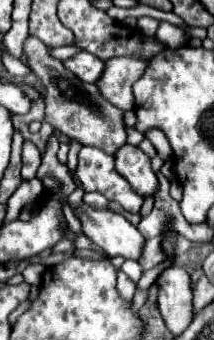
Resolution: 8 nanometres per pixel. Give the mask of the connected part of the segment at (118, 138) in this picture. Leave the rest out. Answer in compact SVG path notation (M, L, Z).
M27 37L25 55L29 57L29 69L41 79L45 85L45 105L47 113L45 119L61 131L65 137L79 141L81 145L97 147L109 155L113 155L119 147L125 145L125 125L123 125L123 111L115 109L113 105L107 105L103 97L99 97L99 89L95 89L95 83L83 83L77 77L71 77L67 69L63 69L63 63L53 59L49 55L49 47L43 45L37 37Z

